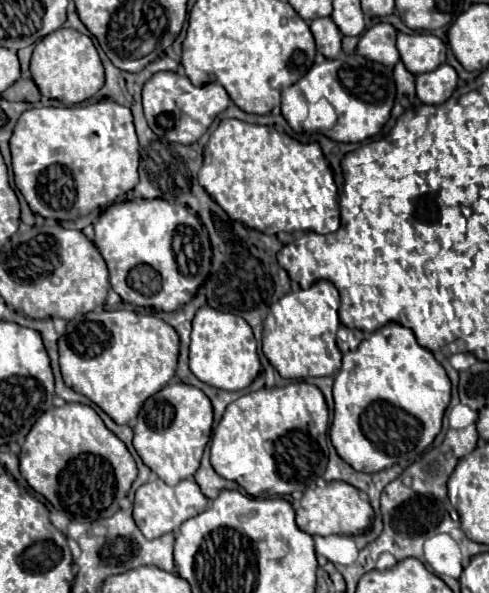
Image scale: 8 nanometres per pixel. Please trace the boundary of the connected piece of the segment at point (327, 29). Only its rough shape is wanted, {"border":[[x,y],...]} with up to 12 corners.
{"border":[[315,18],[311,32],[325,58],[339,56],[343,34],[331,18]]}

